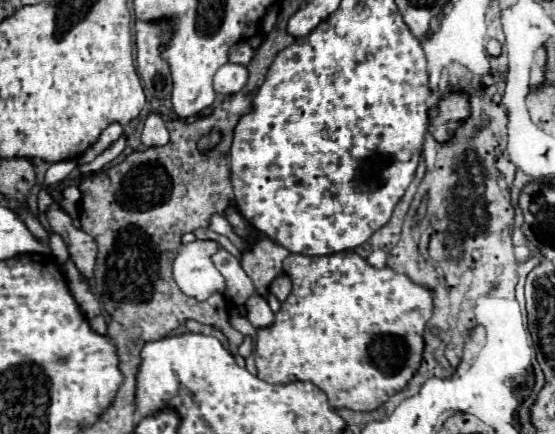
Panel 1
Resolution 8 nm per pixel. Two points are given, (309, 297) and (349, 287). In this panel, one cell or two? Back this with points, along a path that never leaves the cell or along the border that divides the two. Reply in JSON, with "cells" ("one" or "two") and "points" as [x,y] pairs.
{"cells":"one","points":[[329,296]]}

